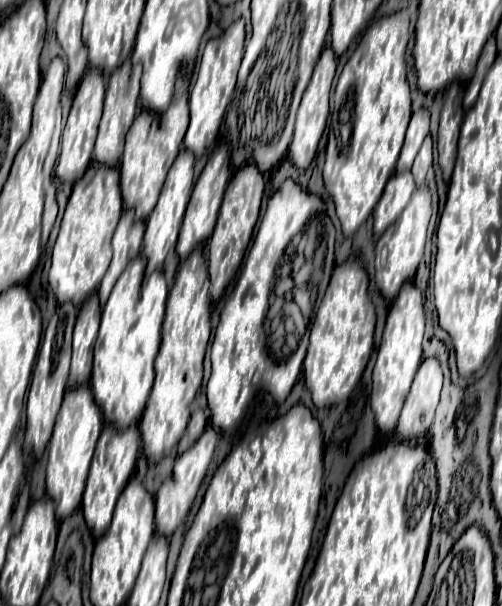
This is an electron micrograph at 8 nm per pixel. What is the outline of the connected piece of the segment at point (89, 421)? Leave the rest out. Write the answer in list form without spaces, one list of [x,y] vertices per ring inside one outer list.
[[[82,386],[72,392],[66,392],[60,414],[56,418],[52,440],[48,446],[48,468],[46,468],[46,492],[50,494],[56,506],[58,522],[70,518],[72,512],[82,502],[90,460],[92,460],[100,432],[102,432],[102,414],[92,398],[92,390]]]

